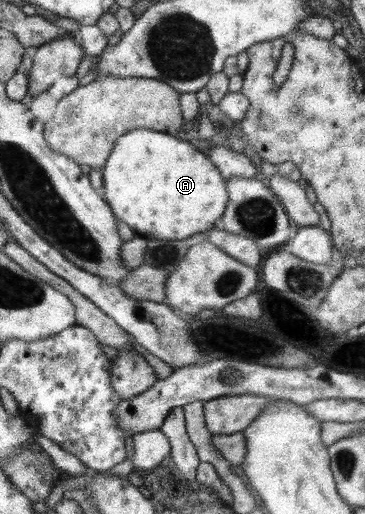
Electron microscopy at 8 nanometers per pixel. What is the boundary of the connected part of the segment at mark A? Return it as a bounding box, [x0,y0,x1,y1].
[102,128,228,240]

